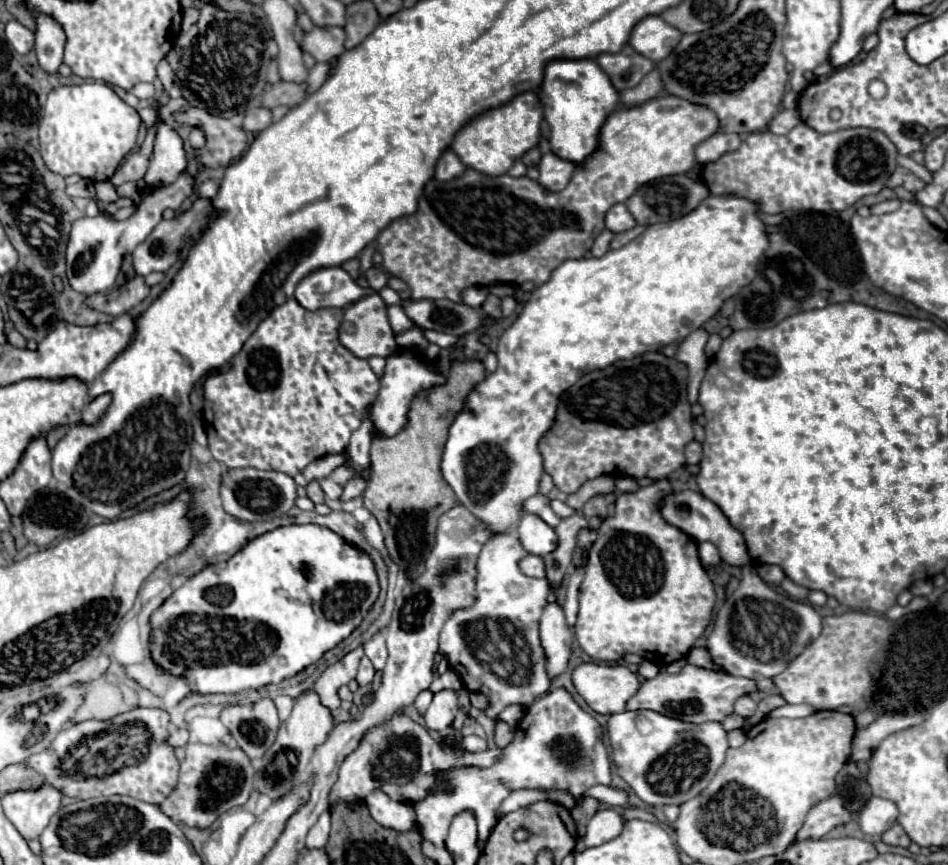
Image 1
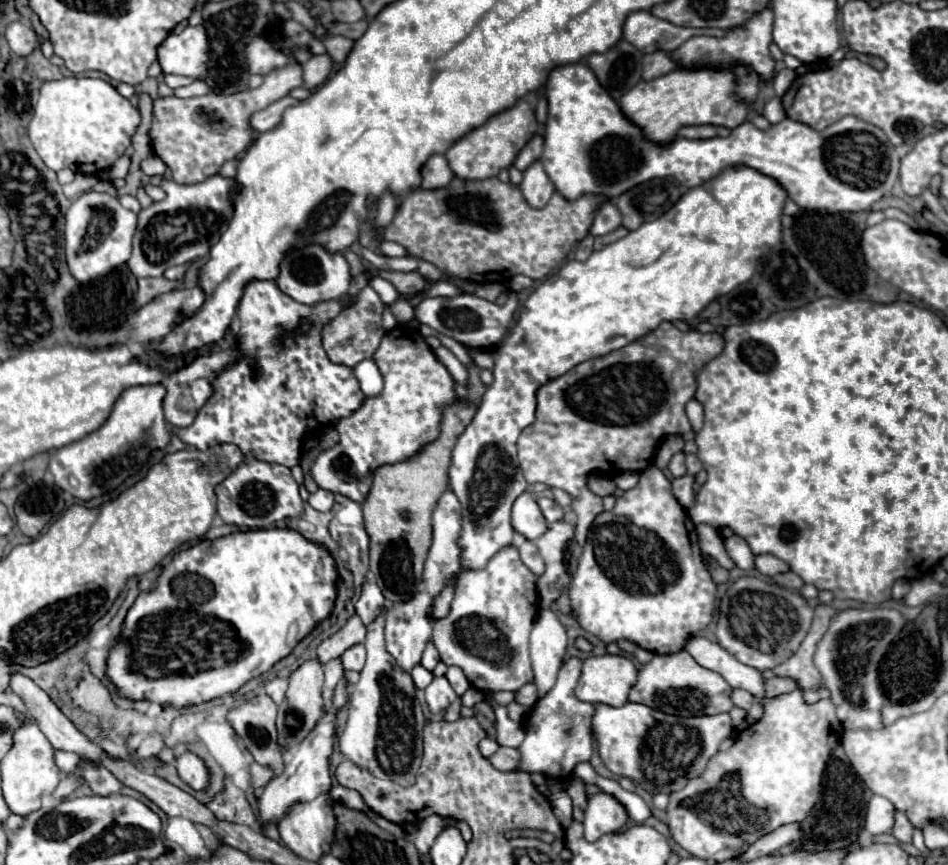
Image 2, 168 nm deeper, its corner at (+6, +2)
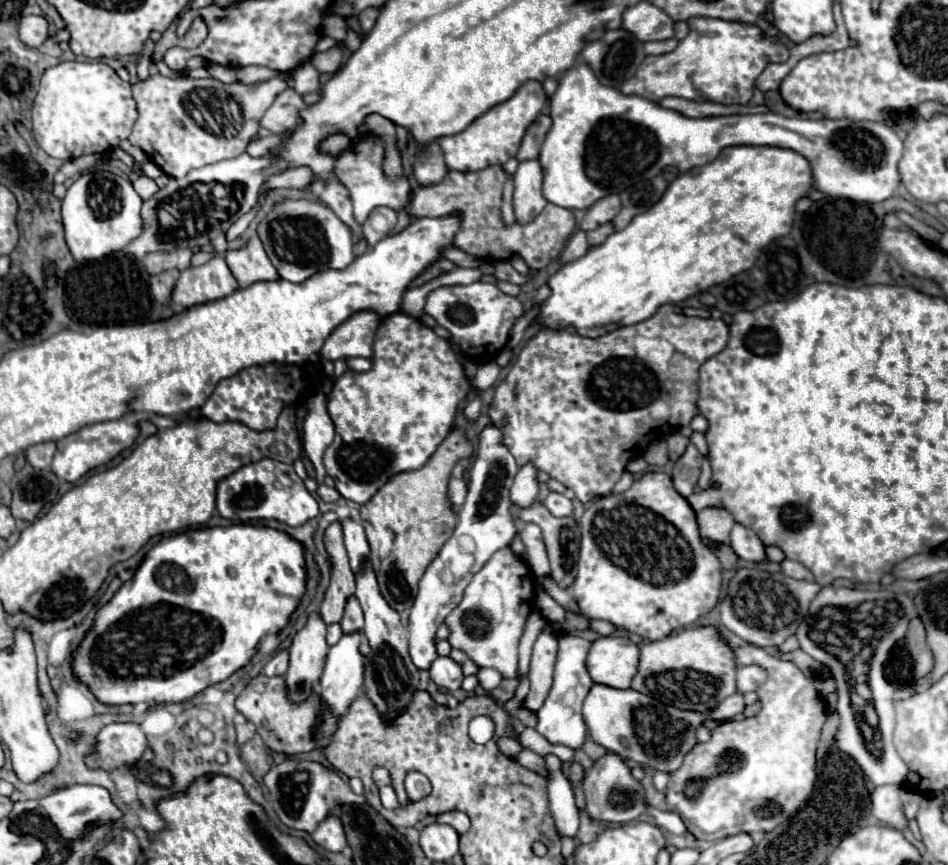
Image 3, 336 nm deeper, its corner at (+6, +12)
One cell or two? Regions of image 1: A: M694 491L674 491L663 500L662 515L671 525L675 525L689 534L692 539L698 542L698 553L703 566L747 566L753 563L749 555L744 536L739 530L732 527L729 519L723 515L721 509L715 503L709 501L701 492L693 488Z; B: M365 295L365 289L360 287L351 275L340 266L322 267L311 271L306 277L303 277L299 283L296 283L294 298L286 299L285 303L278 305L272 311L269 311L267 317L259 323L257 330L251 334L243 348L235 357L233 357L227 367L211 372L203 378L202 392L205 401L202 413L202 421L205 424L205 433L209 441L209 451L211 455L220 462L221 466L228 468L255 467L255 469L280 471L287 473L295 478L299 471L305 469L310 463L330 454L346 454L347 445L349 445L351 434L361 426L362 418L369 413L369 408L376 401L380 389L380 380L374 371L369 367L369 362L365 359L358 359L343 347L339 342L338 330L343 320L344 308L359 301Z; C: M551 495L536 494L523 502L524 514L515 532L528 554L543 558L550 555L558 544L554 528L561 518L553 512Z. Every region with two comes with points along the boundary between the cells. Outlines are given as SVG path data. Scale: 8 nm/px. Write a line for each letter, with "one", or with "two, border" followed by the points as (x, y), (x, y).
A: two, border (698, 544), (704, 542), (712, 543), (716, 547), (723, 563)
B: two, border (294, 297), (301, 306), (309, 310), (327, 306), (343, 308)
C: two, border (524, 512), (537, 514), (553, 528)

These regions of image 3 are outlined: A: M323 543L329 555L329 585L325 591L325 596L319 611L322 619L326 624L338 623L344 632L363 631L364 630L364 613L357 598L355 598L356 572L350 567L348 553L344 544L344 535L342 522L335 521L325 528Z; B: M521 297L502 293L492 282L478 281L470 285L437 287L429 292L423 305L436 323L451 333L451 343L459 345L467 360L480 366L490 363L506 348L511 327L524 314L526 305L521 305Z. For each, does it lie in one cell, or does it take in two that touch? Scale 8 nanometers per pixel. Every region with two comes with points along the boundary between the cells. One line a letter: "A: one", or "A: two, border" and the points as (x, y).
A: two, border (353, 594), (345, 601), (340, 622)
B: one

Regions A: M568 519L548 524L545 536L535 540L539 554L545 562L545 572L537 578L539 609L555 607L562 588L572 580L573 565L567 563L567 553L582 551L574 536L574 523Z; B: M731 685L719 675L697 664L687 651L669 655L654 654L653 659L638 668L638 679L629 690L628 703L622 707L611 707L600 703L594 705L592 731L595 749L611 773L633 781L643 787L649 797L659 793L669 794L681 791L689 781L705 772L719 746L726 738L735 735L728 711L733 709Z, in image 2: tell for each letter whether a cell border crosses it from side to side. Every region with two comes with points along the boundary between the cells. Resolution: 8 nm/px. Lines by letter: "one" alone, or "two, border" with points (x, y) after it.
A: one
B: two, border (628, 702), (646, 704), (676, 716), (696, 716), (727, 712)

